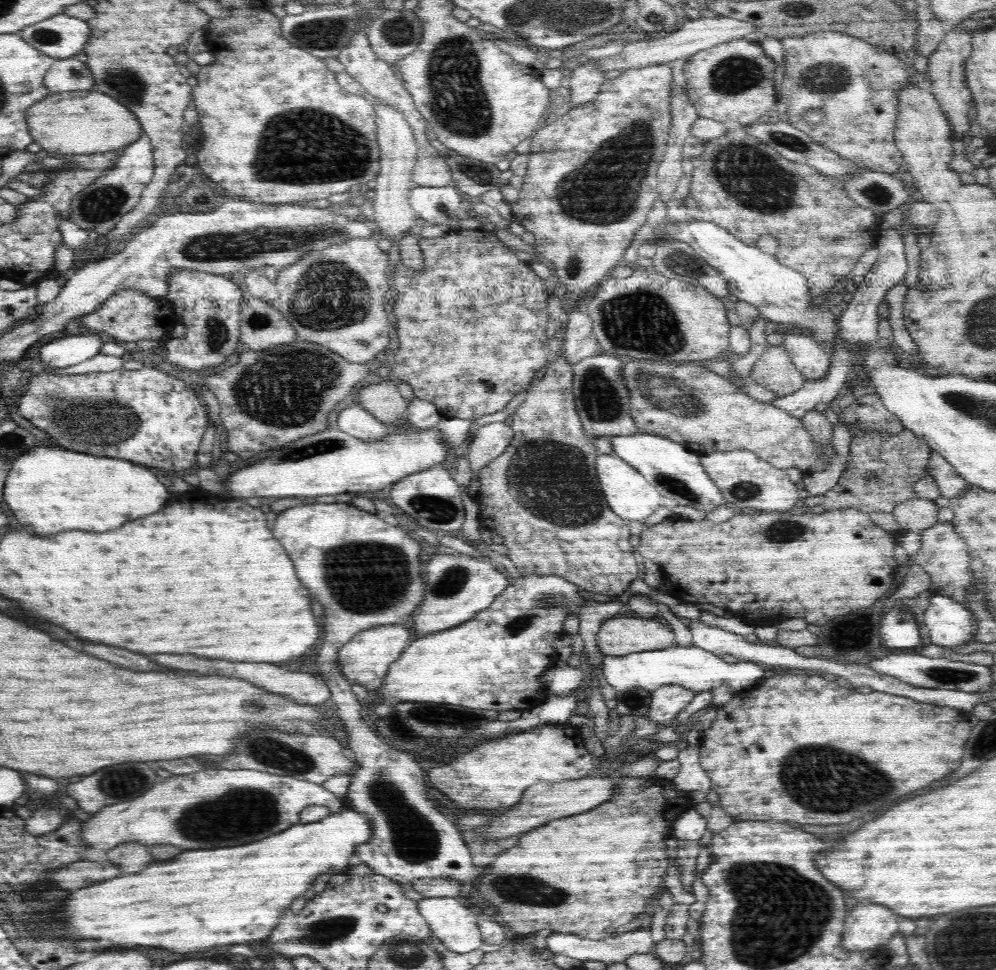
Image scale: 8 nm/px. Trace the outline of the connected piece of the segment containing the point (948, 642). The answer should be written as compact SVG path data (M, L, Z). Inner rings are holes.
M932 592L929 606L924 613L931 644L960 650L962 644L974 641L976 624L970 617L967 605L947 596Z

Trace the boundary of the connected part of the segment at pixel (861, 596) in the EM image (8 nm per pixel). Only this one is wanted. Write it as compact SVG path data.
M852 508L823 513L734 515L732 520L714 524L708 520L668 518L646 525L636 550L660 566L666 591L674 598L693 604L714 604L751 625L776 624L786 618L804 618L820 626L830 618L872 606L892 586L898 570L894 557L897 534L874 524L862 511Z

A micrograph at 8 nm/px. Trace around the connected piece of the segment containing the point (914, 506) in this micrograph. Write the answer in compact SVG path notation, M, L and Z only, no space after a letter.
M918 496L910 498L894 509L894 517L904 531L923 531L938 523L938 506L934 501Z

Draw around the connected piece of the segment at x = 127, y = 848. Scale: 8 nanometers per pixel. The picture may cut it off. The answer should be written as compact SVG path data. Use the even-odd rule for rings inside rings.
M126 842L116 846L114 850L108 850L107 860L118 864L122 874L132 874L132 872L142 872L146 864L152 862L152 856L144 844Z

